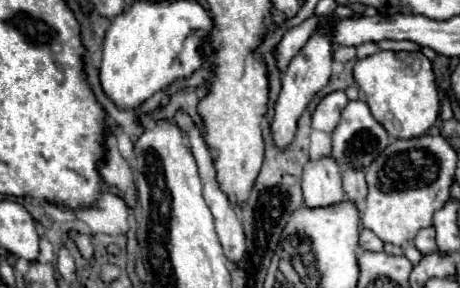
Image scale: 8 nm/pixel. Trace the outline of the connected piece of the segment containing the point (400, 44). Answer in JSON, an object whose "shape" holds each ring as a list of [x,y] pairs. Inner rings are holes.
{"shape":[[[382,41],[380,45],[382,49],[390,49],[390,51],[422,51],[422,47],[412,41]]]}

